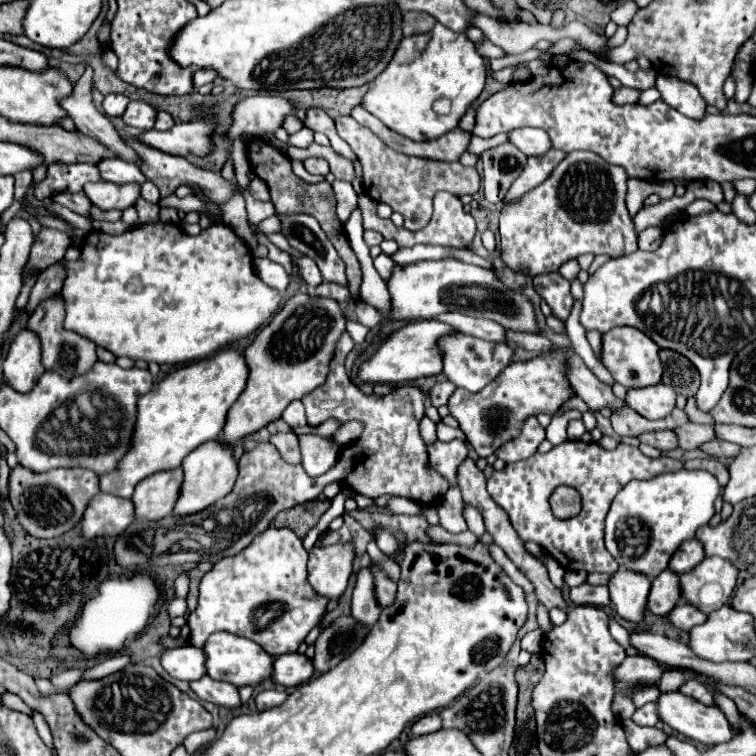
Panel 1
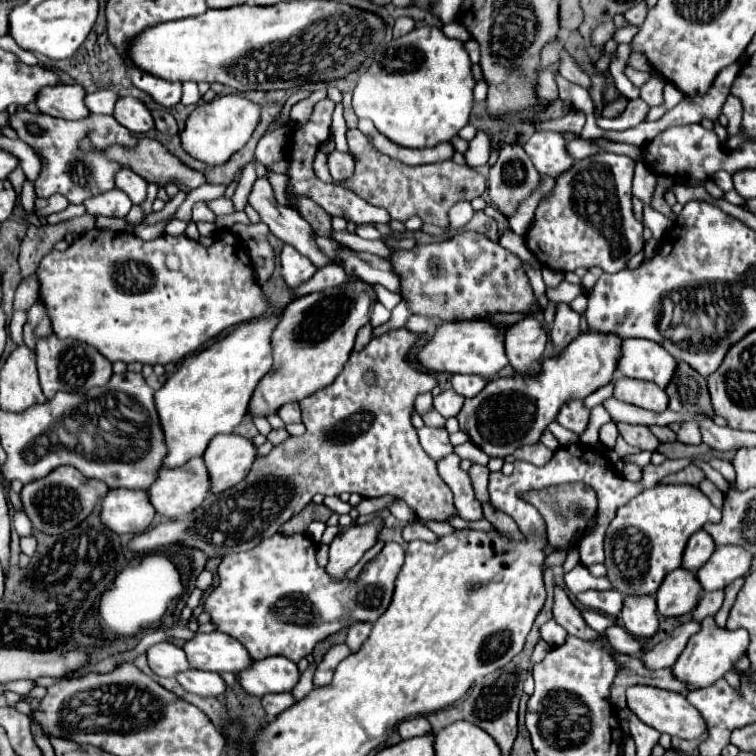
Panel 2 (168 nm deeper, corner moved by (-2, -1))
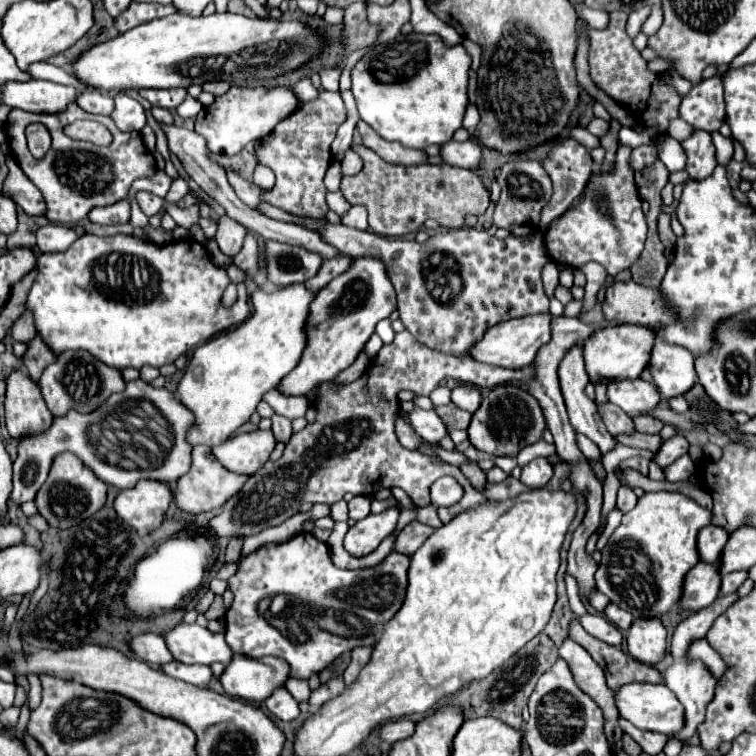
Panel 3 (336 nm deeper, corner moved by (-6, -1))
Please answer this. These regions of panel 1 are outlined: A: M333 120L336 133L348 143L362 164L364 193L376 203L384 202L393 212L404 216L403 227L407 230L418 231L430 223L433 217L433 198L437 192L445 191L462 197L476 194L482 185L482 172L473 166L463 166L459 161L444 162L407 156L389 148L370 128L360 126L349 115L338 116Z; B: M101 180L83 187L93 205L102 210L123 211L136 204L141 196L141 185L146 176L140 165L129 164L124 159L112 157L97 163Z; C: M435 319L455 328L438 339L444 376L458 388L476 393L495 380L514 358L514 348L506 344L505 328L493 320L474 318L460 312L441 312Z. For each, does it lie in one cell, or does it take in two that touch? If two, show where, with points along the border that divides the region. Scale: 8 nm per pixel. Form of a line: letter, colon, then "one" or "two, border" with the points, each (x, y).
A: one
B: two, border (101, 179), (118, 184), (135, 182), (140, 185)
C: two, border (455, 331), (463, 331), (477, 338), (493, 342), (505, 342)

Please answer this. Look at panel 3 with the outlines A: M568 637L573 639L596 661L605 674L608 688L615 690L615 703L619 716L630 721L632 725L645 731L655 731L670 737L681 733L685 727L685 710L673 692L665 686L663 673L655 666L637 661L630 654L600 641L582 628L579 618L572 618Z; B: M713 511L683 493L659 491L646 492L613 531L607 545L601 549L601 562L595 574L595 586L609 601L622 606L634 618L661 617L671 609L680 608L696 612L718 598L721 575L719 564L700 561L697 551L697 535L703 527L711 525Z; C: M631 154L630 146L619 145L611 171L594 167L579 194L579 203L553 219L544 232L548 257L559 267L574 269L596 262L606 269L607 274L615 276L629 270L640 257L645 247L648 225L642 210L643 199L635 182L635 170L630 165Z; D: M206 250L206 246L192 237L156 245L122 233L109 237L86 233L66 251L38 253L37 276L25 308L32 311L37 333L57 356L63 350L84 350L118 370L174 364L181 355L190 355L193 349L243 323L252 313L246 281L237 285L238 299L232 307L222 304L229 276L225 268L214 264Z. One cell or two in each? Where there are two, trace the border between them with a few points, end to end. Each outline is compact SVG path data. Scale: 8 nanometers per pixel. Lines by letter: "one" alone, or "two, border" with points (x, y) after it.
A: two, border (664, 684), (634, 681), (615, 690)
B: two, border (700, 561), (683, 577), (680, 596), (676, 603), (677, 607)
C: one
D: one

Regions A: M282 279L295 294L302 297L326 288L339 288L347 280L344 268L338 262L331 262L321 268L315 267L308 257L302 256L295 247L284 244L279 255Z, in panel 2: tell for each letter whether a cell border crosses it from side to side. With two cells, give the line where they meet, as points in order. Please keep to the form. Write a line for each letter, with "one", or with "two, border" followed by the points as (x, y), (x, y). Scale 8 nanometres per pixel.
A: two, border (317, 268), (308, 280), (291, 288)

